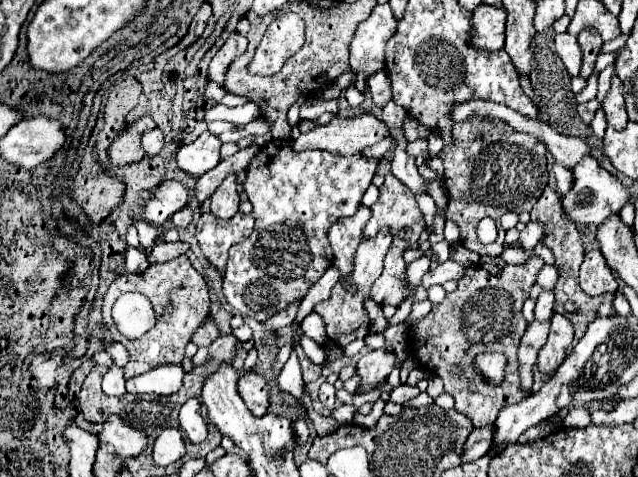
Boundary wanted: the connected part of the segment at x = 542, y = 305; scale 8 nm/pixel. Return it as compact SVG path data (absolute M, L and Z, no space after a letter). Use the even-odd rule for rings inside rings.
M543 291L537 297L537 307L535 307L535 319L537 321L549 321L553 315L553 291Z

